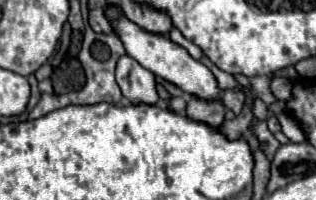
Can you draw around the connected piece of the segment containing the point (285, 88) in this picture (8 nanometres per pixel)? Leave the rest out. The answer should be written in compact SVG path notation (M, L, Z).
M273 78L271 82L271 92L275 94L275 98L279 100L289 100L291 98L291 82L287 78Z

